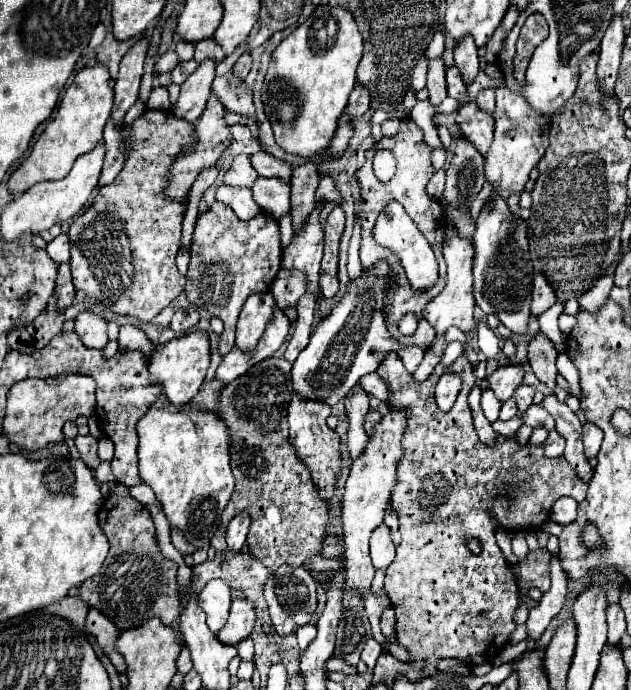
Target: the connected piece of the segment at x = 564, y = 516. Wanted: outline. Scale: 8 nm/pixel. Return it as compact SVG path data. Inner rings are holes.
M563 496L553 504L553 508L551 508L551 520L553 522L567 526L567 524L575 522L575 518L577 518L577 502L573 502L573 498Z

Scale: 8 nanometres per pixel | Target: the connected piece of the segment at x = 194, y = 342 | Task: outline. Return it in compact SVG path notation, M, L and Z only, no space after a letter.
M195 330L185 336L179 336L167 344L161 344L155 348L155 352L149 358L149 372L155 382L161 384L163 392L167 394L169 402L173 406L185 406L187 402L193 400L193 396L199 392L207 368L211 360L211 350L209 350L209 334L205 330Z

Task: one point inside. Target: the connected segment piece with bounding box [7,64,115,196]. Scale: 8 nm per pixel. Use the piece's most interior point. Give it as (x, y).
(78, 125)

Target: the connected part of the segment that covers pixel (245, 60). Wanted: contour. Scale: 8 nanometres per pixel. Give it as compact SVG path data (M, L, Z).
M245 52L245 54L237 60L237 64L235 64L233 72L237 74L237 78L245 80L245 76L249 74L249 70L251 70L251 54L249 54L249 52Z

